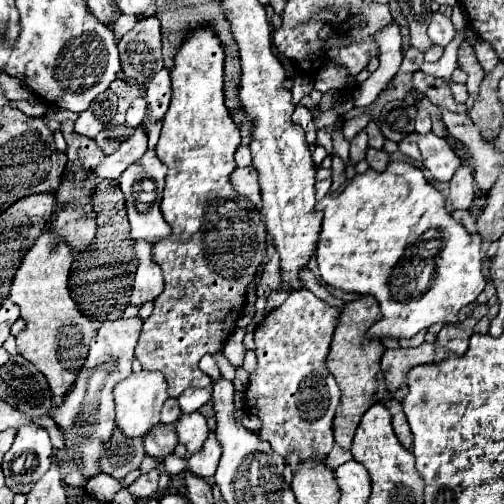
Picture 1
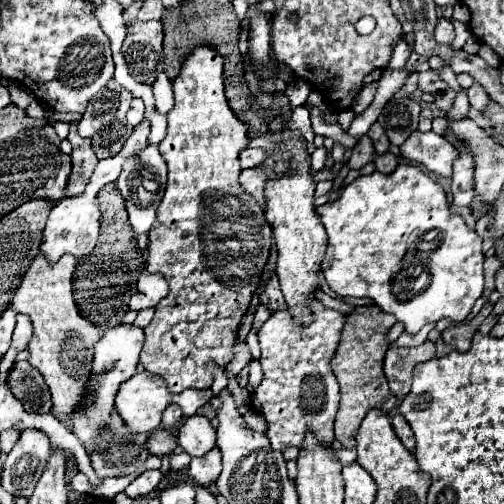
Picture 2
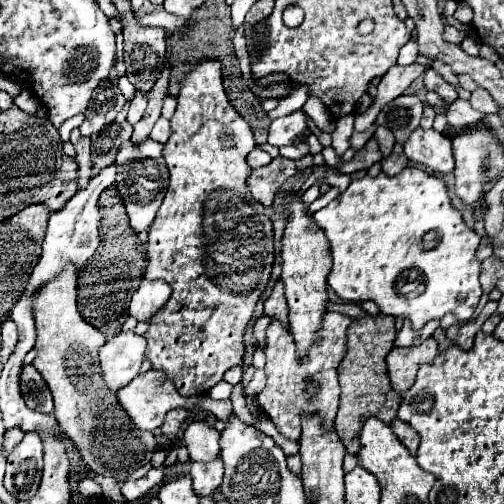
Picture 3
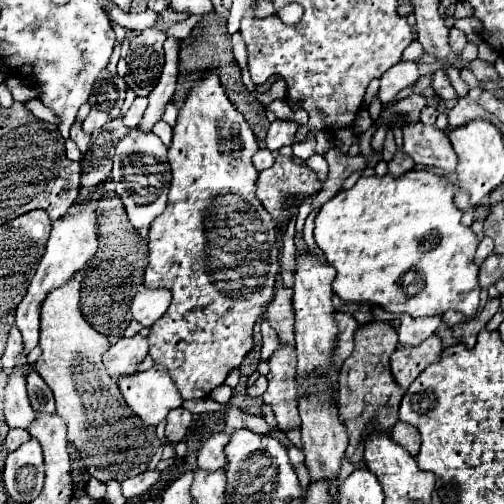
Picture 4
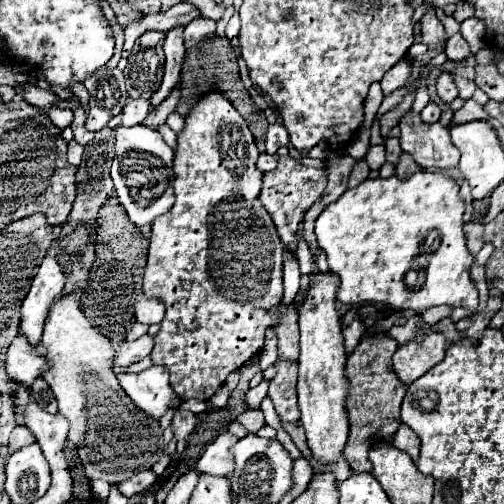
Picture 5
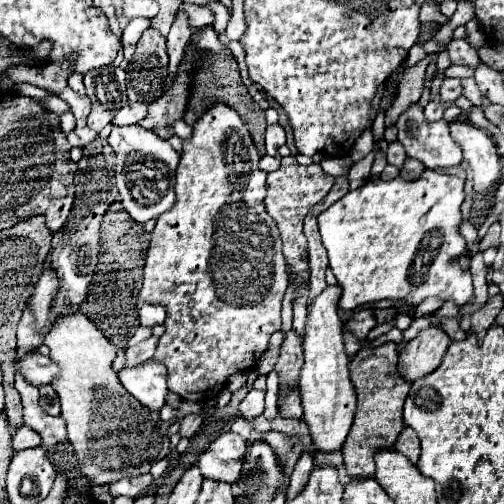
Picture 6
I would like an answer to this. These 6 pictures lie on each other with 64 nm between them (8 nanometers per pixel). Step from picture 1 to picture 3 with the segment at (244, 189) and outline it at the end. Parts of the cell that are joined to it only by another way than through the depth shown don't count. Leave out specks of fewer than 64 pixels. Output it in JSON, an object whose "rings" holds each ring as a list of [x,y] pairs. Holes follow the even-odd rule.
{"rings":[[[276,156],[270,164],[256,168],[250,172],[250,176],[246,178],[246,184],[252,192],[252,196],[264,204],[264,206],[272,206],[276,192],[280,192],[282,184],[296,172],[296,164],[288,158]]]}

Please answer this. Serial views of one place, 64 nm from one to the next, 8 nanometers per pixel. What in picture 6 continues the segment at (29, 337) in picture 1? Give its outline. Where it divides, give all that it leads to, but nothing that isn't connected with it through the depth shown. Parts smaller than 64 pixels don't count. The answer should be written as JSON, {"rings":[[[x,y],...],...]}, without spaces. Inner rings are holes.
{"rings":[[[82,312],[60,314],[52,328],[46,332],[44,344],[50,348],[50,358],[60,368],[60,374],[52,380],[52,388],[56,390],[62,404],[62,418],[68,424],[68,440],[74,446],[82,474],[90,482],[110,484],[120,478],[144,474],[152,468],[154,462],[158,462],[170,452],[170,438],[166,436],[170,422],[162,422],[158,412],[150,412],[148,408],[140,406],[124,390],[116,372],[112,370],[112,360],[116,358],[114,344],[88,320],[88,316],[84,316]]]}

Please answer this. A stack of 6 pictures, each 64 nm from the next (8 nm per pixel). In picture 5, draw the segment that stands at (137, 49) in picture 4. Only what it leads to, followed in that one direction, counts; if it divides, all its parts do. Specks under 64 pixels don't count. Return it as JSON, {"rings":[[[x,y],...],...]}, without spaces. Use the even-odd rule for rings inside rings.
{"rings":[[[148,30],[136,40],[136,44],[128,56],[128,66],[124,68],[126,90],[132,98],[150,98],[152,92],[156,92],[156,88],[160,86],[160,76],[164,74],[164,52],[162,52],[164,36],[166,36],[164,32]]]}

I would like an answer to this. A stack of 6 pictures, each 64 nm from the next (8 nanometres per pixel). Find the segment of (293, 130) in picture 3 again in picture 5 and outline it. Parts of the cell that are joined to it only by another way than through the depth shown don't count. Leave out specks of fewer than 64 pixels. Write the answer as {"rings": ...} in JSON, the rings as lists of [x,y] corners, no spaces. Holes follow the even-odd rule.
{"rings":[[[274,124],[268,128],[268,134],[266,134],[266,152],[268,154],[276,154],[280,146],[288,146],[288,144],[290,144],[290,136],[282,124]]]}

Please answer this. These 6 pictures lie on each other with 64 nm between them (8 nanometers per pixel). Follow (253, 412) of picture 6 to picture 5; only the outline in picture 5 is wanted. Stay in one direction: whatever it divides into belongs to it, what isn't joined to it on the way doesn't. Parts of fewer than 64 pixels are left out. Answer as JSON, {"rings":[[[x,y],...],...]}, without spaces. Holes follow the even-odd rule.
{"rings":[[[262,380],[256,388],[250,388],[250,390],[246,392],[246,402],[248,402],[248,406],[250,406],[250,408],[258,408],[260,402],[264,400],[266,392],[268,392],[268,382],[266,382],[266,380]]]}

